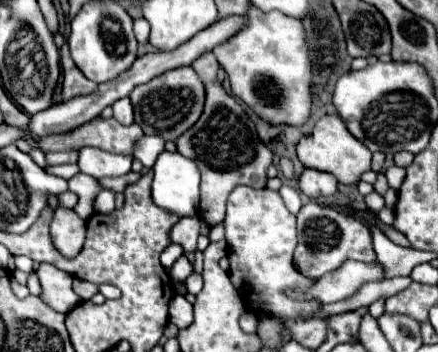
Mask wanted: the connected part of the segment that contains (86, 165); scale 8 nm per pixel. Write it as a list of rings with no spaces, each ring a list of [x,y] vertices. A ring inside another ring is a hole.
[[[82,147],[78,151],[78,167],[92,177],[122,177],[130,171],[132,157],[112,155],[96,147]]]

